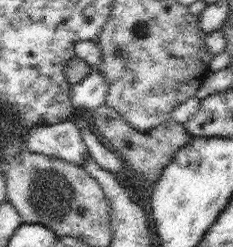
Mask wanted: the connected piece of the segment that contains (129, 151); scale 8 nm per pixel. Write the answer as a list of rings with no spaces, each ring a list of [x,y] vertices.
[[[106,103],[101,104],[94,112],[90,113],[89,117],[93,129],[108,146],[117,154],[121,153],[122,160],[127,165],[131,165],[131,169],[135,173],[139,173],[149,183],[156,183],[161,177],[162,170],[169,165],[178,150],[188,145],[189,140],[193,139],[184,123],[178,123],[171,118],[147,131],[137,130],[127,123],[127,120],[115,108]]]

